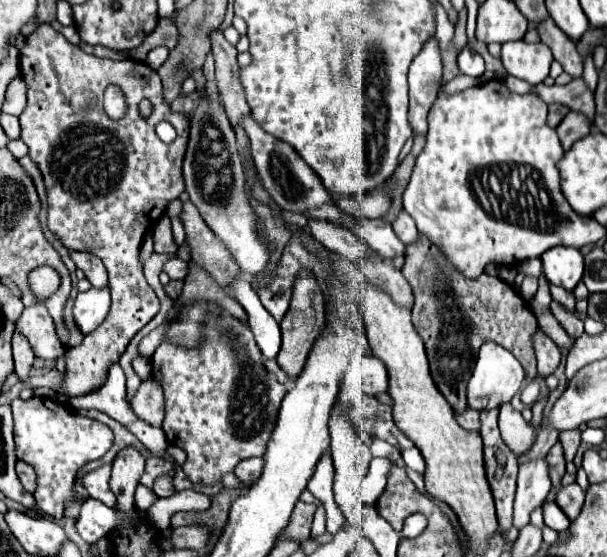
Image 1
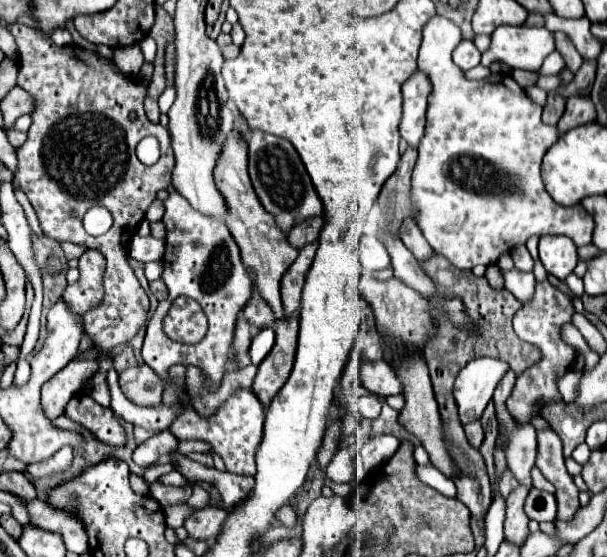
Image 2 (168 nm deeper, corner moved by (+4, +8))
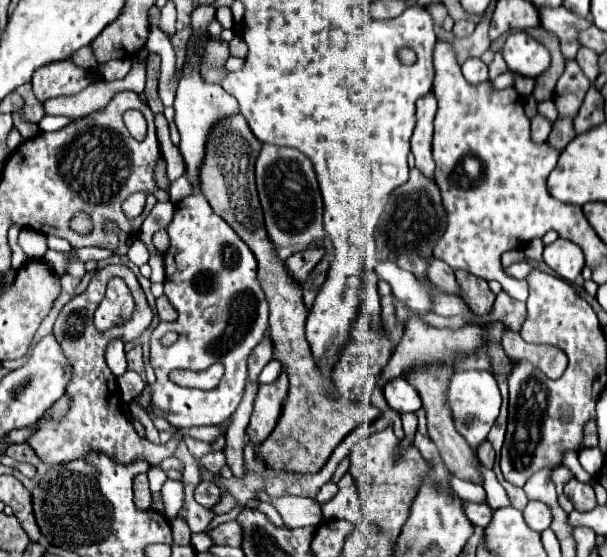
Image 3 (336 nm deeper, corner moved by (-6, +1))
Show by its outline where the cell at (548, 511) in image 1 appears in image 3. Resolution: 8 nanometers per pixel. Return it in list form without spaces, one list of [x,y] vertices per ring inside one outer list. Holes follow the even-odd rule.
[[[529,502],[527,508],[523,510],[523,516],[525,516],[525,522],[537,532],[547,530],[553,522],[551,508],[547,508],[547,504],[543,504],[543,502]]]

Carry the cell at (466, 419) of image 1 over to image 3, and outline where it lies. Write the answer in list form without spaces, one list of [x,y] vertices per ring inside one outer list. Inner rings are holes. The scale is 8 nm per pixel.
[[[489,440],[481,442],[481,446],[479,446],[477,454],[479,454],[479,460],[481,460],[487,468],[491,468],[491,466],[493,466],[493,462],[495,462],[495,450],[493,450],[493,446],[491,446],[491,442],[489,442]]]

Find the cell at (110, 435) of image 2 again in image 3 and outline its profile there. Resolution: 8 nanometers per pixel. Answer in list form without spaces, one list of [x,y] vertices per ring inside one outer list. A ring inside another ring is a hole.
[[[109,264],[101,270],[97,270],[87,286],[87,290],[83,294],[71,298],[63,306],[63,310],[53,326],[53,334],[59,338],[59,342],[65,350],[65,356],[69,358],[69,362],[73,366],[73,378],[67,386],[67,394],[71,396],[71,408],[61,422],[53,422],[53,420],[45,422],[43,420],[39,430],[29,438],[31,448],[37,452],[37,456],[41,460],[45,460],[49,464],[57,464],[57,462],[87,458],[91,452],[99,452],[99,454],[107,454],[111,460],[121,462],[121,464],[129,464],[135,460],[147,460],[149,464],[159,464],[167,456],[175,454],[179,442],[185,436],[205,440],[205,442],[215,442],[219,436],[223,436],[227,432],[231,418],[219,426],[177,430],[177,434],[167,444],[157,446],[157,444],[151,444],[147,438],[141,438],[137,434],[137,430],[133,428],[133,424],[127,420],[127,416],[121,412],[121,398],[117,396],[117,380],[115,380],[113,372],[109,370],[109,366],[105,364],[107,344],[111,340],[131,342],[131,340],[139,338],[151,326],[151,320],[153,320],[153,310],[149,308],[149,302],[145,298],[143,288],[137,282],[137,276],[133,274],[131,268],[117,266],[117,264]],[[113,276],[123,278],[127,282],[127,286],[131,286],[131,292],[135,296],[135,310],[129,322],[105,332],[97,332],[93,326],[93,312],[99,306],[99,302],[103,300],[107,282]]]

